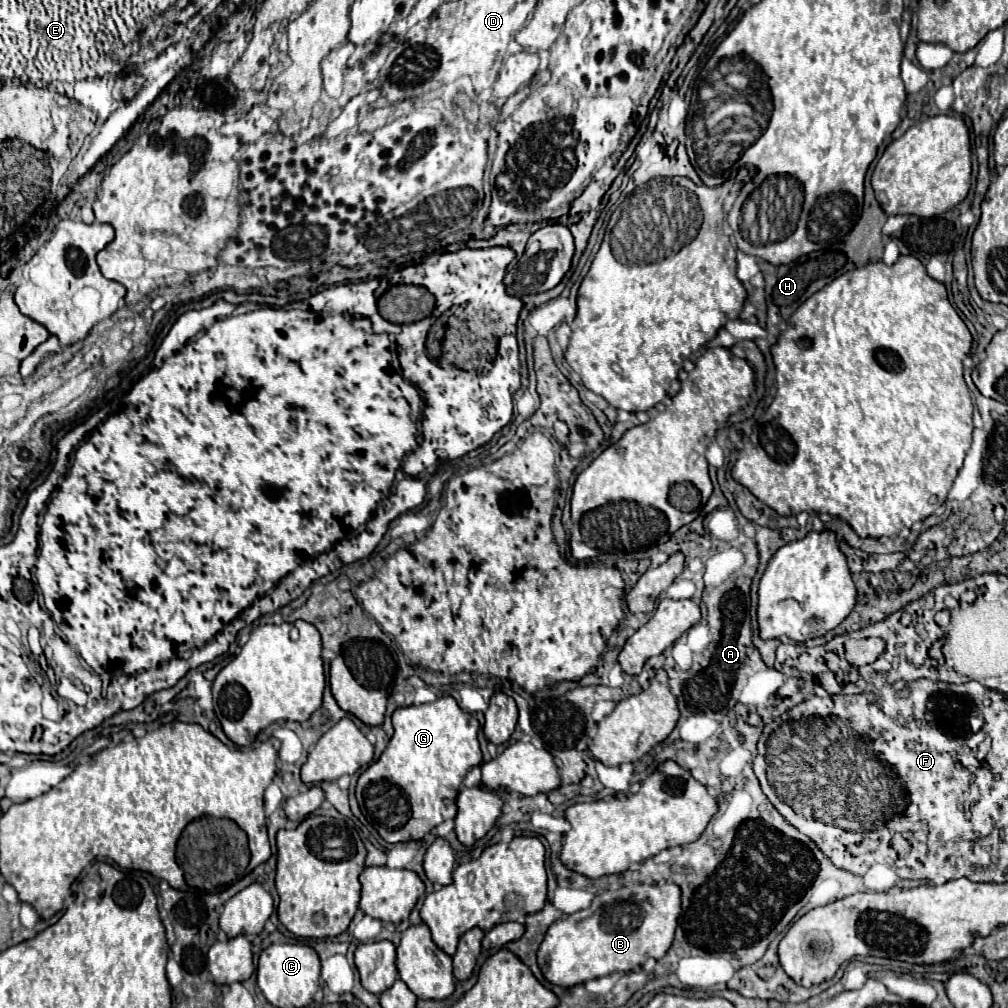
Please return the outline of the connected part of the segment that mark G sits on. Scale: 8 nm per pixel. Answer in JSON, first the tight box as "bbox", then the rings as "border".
{"bbox":[356,696,483,842],"border":[[[442,696],[434,702],[420,706],[396,708],[392,714],[394,736],[390,738],[382,756],[368,766],[356,784],[356,800],[360,804],[366,820],[376,828],[376,832],[386,842],[412,842],[422,840],[432,828],[456,816],[456,796],[460,792],[466,772],[483,763],[483,755],[478,744],[478,720],[466,714],[452,696]]]}

